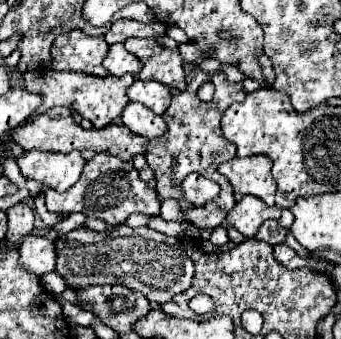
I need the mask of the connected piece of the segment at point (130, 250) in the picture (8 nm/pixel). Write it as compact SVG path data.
M117 225L111 227L105 233L79 227L73 229L65 235L57 235L55 241L57 249L57 267L55 271L65 279L65 283L73 289L77 287L87 287L87 285L107 285L107 283L123 283L125 287L143 293L149 301L159 301L165 303L169 297L175 297L177 293L183 293L193 279L193 261L187 255L183 243L177 237L169 237L165 233L159 233L149 227L127 227L127 225Z

